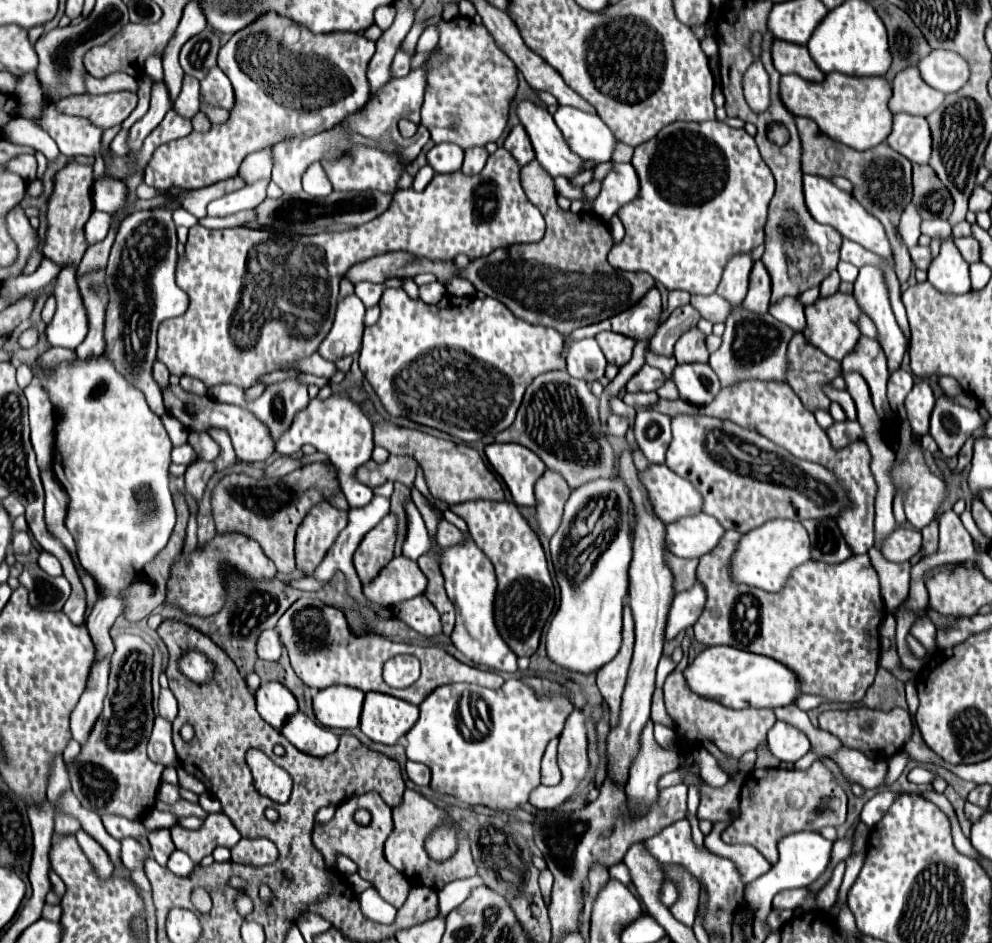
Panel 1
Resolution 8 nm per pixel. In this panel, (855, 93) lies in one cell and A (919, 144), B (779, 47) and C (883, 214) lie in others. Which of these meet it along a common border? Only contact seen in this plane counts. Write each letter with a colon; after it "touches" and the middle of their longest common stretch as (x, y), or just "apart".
A: touches (891, 127)
B: touches (803, 77)
C: touches (836, 139)

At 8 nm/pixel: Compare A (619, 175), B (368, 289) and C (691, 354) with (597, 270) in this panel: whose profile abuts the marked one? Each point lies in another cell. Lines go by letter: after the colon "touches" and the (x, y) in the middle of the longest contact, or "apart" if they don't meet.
A: touches (599, 217)
B: touches (377, 282)
C: apart

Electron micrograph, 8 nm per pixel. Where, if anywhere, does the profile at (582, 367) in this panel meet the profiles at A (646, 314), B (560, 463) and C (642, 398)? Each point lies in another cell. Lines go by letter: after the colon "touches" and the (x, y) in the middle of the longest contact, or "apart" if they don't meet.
A: touches (581, 338)
B: touches (576, 377)
C: apart

